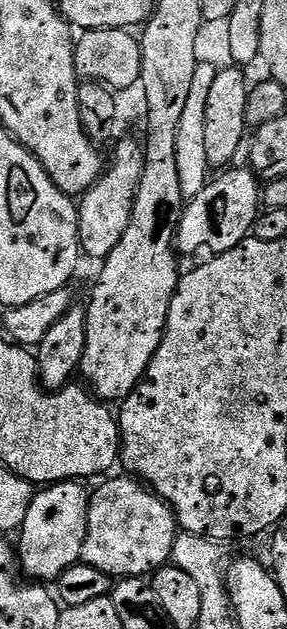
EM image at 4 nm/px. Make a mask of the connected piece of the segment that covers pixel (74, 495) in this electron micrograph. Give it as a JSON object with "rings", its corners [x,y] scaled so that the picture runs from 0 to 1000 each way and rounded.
{"rings":[[[272,765],[195,766],[146,774],[150,779],[118,787],[108,795],[108,806],[87,820],[59,854],[59,886],[77,911],[98,921],[136,928],[178,928],[209,919],[247,900],[279,898],[282,871],[296,871],[296,852],[303,851],[303,822],[310,820],[307,781],[286,779]]]}

